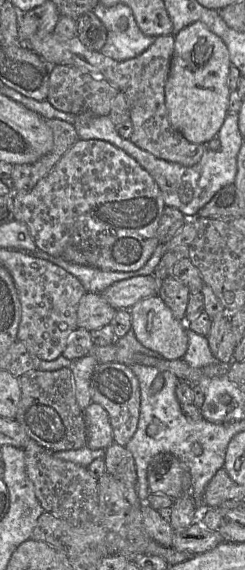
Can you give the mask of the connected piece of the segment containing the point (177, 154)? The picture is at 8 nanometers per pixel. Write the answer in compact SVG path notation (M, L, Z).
M37 31L30 37L28 43L21 44L30 47L48 65L74 66L89 72L97 79L107 81L123 93L129 102L130 121L133 124L133 132L129 140L159 159L191 167L201 160L208 148L203 144L195 144L186 140L172 127L168 118L165 84L170 71L174 41L174 35L158 36L147 50L125 61L116 61L100 52L89 50L77 36L71 39L61 39L53 32Z

